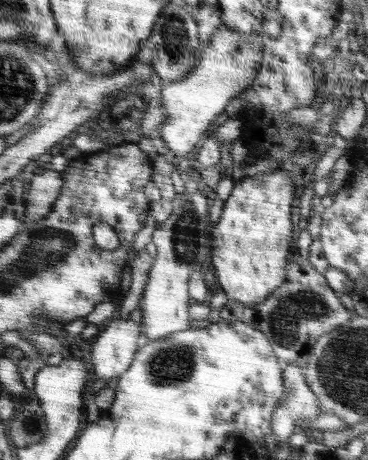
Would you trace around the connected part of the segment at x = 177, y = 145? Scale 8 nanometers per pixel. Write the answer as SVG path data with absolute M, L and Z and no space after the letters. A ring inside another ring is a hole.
M265 19L261 21L261 30L261 35L245 37L243 33L222 25L211 35L197 66L185 78L164 84L161 98L153 104L165 113L165 120L155 132L163 138L166 151L185 157L196 150L203 134L213 126L213 120L217 120L229 101L238 98L241 90L247 90L253 84L255 70L263 56L263 38L277 38L281 34L281 25L275 19Z

